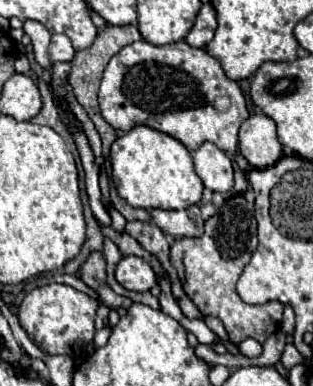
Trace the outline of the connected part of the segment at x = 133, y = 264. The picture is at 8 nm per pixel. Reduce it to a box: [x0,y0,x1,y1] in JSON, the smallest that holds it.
[115,256,157,292]

